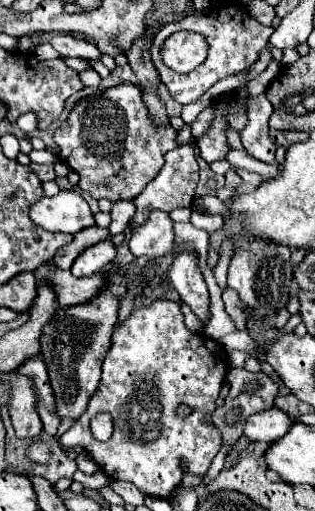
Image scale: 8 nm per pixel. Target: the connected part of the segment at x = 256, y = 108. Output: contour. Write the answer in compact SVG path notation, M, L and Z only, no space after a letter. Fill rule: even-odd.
M266 95L248 97L248 123L242 129L242 145L250 157L262 163L276 163L274 149L276 145L268 137L268 119L272 115L272 105Z

